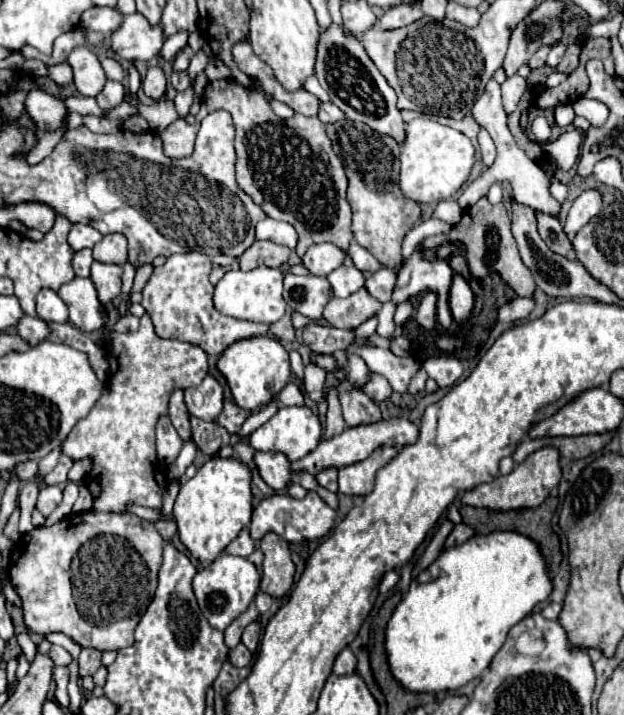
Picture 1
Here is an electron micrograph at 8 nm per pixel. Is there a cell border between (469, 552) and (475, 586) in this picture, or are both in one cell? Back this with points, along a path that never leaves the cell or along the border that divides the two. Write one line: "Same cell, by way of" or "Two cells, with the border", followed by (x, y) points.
Same cell, by way of (475, 569)

